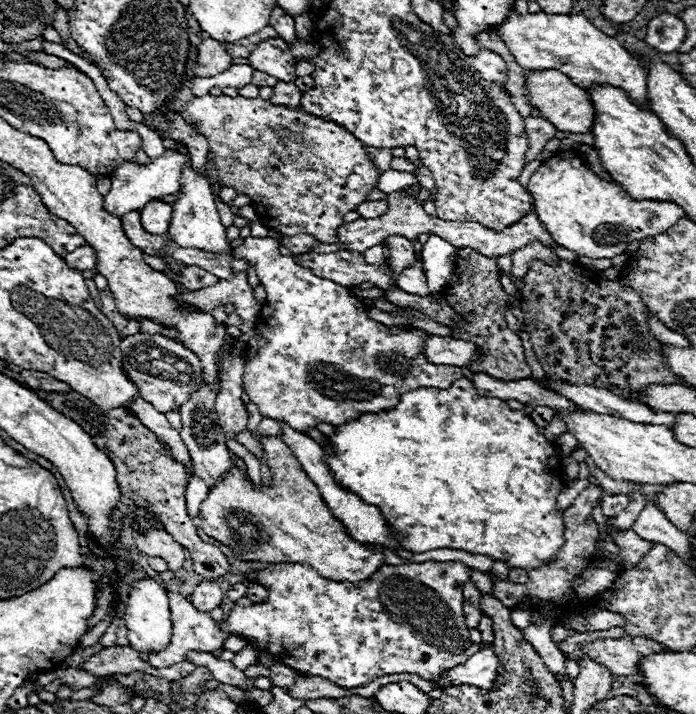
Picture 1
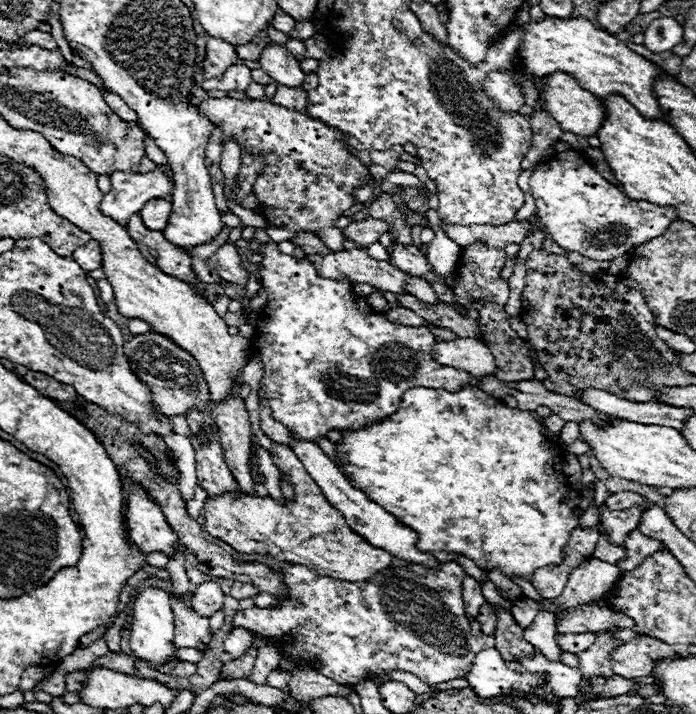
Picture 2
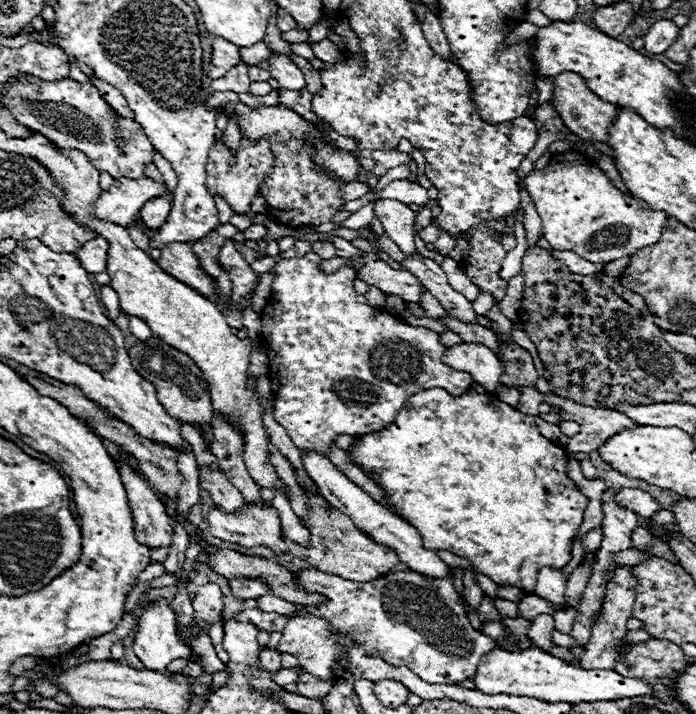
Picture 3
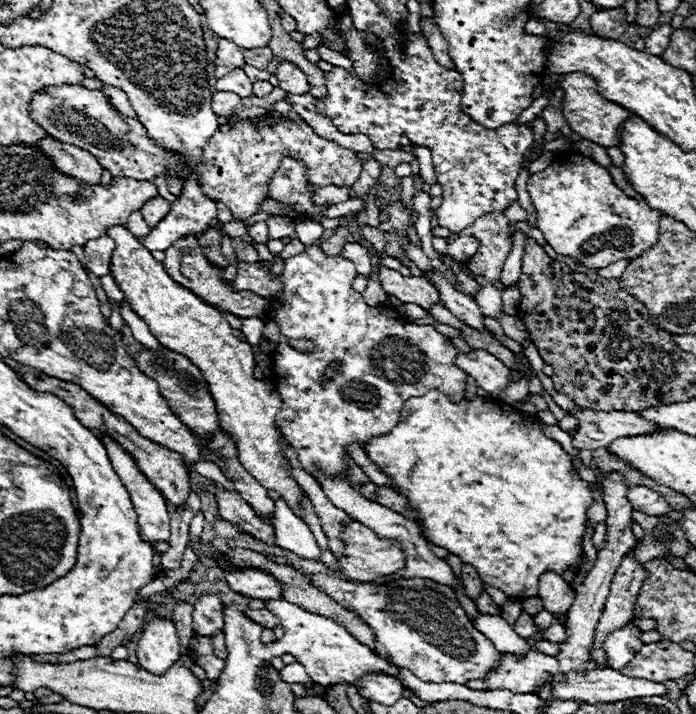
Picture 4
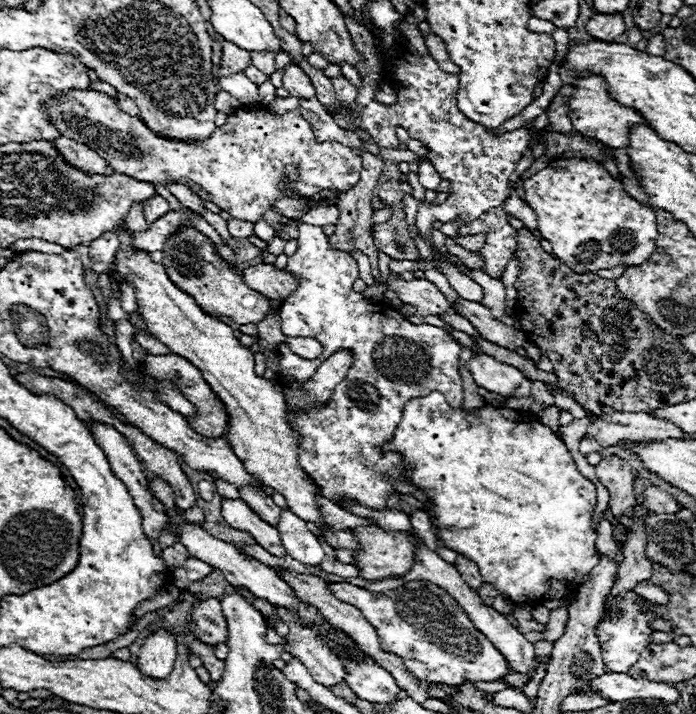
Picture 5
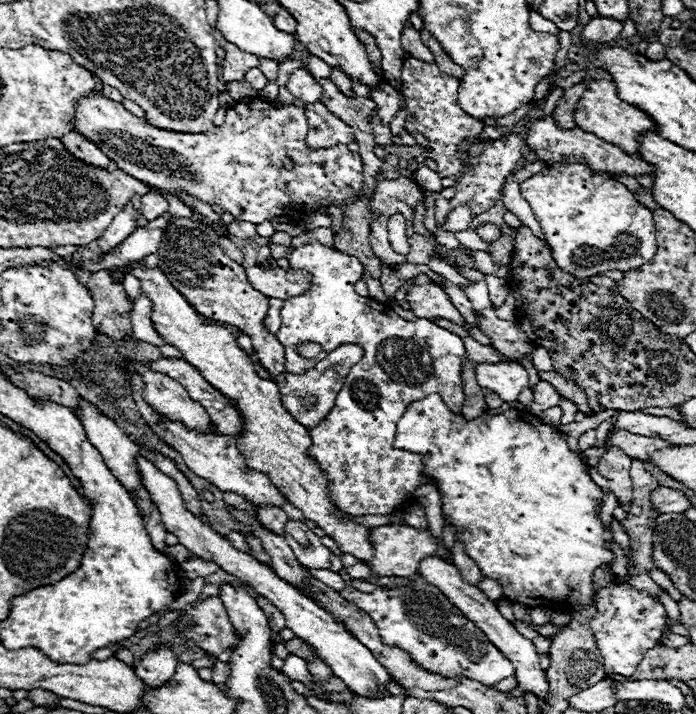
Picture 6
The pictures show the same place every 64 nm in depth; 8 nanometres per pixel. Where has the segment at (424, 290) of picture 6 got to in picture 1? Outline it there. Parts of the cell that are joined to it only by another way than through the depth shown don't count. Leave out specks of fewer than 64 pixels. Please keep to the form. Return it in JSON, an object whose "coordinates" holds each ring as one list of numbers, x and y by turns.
{"coordinates":[[338,250,330,254,298,254,294,256,296,264,310,268,316,276,324,276,328,280,336,280,336,284,358,286,362,282,372,282,382,290,392,290,392,270,388,270,386,262,382,264,368,264,362,252]]}

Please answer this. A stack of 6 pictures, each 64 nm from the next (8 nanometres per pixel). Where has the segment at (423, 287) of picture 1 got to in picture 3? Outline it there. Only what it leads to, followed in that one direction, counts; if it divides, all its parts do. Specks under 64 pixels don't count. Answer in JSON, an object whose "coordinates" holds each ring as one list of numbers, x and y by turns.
{"coordinates":[[428,290,424,292,424,296,422,296,422,304,420,304,420,306,424,308,426,316,430,316,430,318,434,318,434,320,446,316,446,310,440,306,440,302,438,302,438,300,428,292]]}

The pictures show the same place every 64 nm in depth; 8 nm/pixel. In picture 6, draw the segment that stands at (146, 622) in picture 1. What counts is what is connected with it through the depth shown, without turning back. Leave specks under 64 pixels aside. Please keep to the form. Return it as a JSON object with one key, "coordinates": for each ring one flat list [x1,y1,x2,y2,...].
{"coordinates":[[168,648,150,650,134,670,148,688,158,688,164,686,176,672,176,656]]}

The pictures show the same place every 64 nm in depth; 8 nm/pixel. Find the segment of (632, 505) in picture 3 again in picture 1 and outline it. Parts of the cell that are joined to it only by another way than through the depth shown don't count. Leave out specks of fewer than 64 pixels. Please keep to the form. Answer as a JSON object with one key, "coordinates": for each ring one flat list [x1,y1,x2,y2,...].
{"coordinates":[[618,494,618,496,604,496,602,498,602,512,604,516,612,518,616,516,620,510,624,510,630,502,630,496,628,494]]}

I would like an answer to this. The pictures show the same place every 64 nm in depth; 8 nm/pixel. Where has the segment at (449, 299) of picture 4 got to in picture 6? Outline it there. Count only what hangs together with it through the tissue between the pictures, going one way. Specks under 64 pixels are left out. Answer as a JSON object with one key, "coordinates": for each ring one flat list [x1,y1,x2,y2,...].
{"coordinates":[[488,308,482,314,478,312,478,326,492,338,492,346,514,362,522,364,524,358,532,352,532,344,526,342,528,336,518,328,518,324,496,318,494,308]]}

